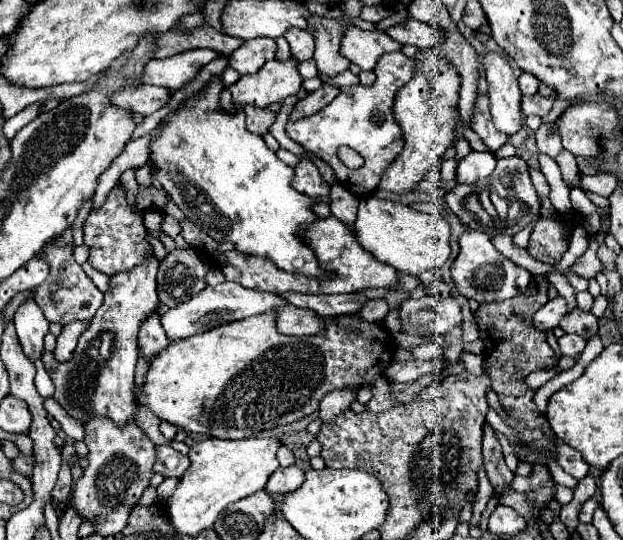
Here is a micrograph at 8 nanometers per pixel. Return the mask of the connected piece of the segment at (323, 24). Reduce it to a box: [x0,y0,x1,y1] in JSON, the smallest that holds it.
[315,18,351,78]

